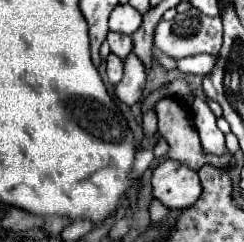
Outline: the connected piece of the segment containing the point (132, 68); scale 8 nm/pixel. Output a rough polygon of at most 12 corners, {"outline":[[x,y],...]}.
{"outline":[[135,53],[125,59],[125,75],[115,95],[125,105],[141,99],[145,67]]}

